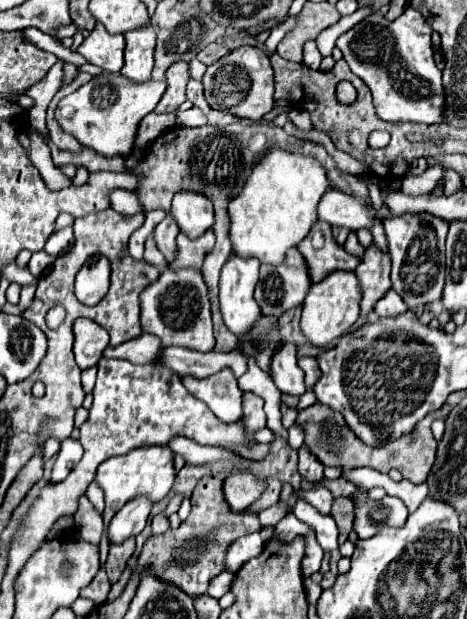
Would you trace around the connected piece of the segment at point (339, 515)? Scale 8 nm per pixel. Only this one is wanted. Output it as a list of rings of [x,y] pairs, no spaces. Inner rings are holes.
[[[337,497],[333,501],[333,509],[331,509],[331,517],[337,521],[339,527],[339,543],[343,543],[351,531],[353,525],[353,517],[355,517],[355,503],[347,497]]]

